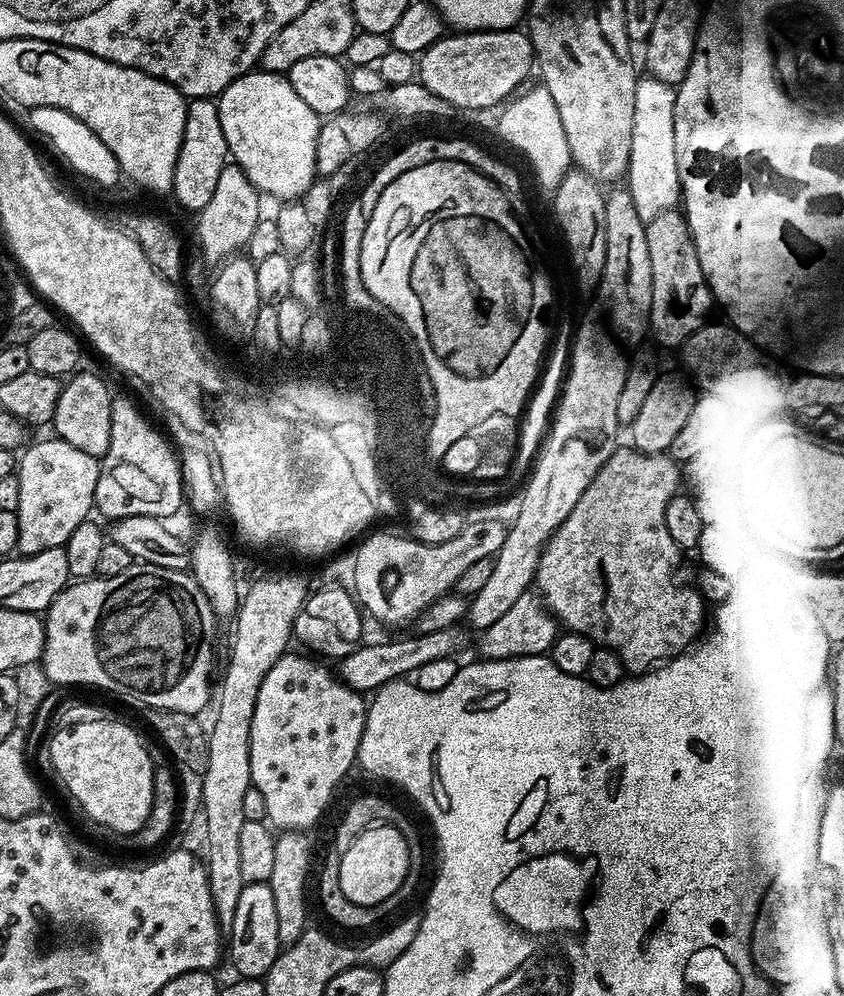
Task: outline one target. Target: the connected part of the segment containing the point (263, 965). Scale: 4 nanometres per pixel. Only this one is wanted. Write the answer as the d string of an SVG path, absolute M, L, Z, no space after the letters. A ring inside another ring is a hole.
M245 883L229 928L232 929L226 932L226 956L232 959L235 975L240 978L267 976L270 966L274 966L282 951L278 938L278 913L274 910L274 890L268 883Z

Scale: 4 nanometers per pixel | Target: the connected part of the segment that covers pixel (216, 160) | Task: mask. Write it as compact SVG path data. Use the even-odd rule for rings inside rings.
M192 98L188 100L186 110L186 130L182 130L182 146L178 150L178 162L174 166L174 178L170 189L171 195L176 195L176 200L191 214L198 214L210 202L214 194L214 186L218 186L218 174L222 174L224 165L229 159L226 134L222 134L220 121L220 105L212 98Z

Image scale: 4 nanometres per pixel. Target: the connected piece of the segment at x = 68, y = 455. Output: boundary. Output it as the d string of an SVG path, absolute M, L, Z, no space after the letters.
M51 439L29 443L18 456L14 473L18 478L16 552L22 556L64 547L70 534L74 534L74 526L89 519L94 512L100 460L86 454L86 450L78 450L78 446L70 446L70 442Z

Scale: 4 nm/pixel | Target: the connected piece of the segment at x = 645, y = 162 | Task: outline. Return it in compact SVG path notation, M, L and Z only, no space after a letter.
M640 78L634 90L634 130L630 138L630 158L626 173L626 186L634 198L638 209L638 218L645 222L658 218L663 212L673 211L681 203L680 175L678 158L674 158L674 106L676 105L676 88L671 84L658 82L651 78Z

